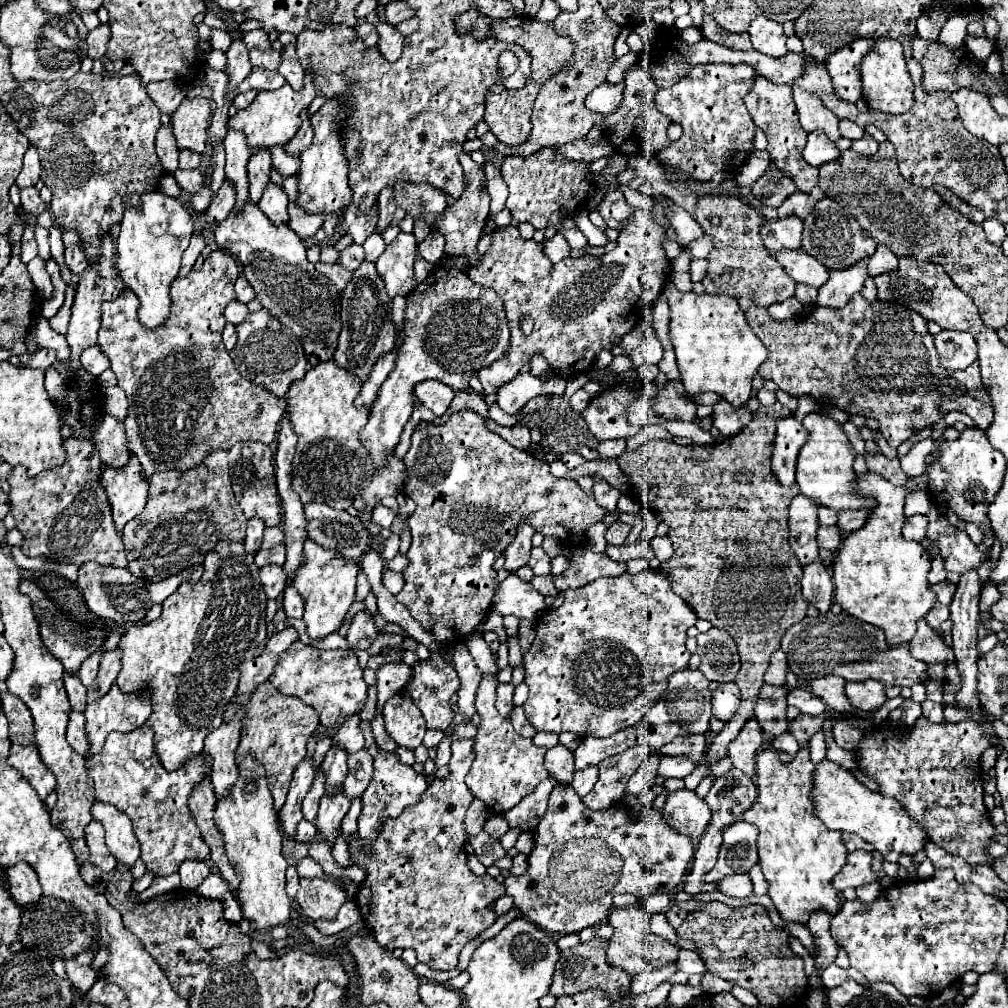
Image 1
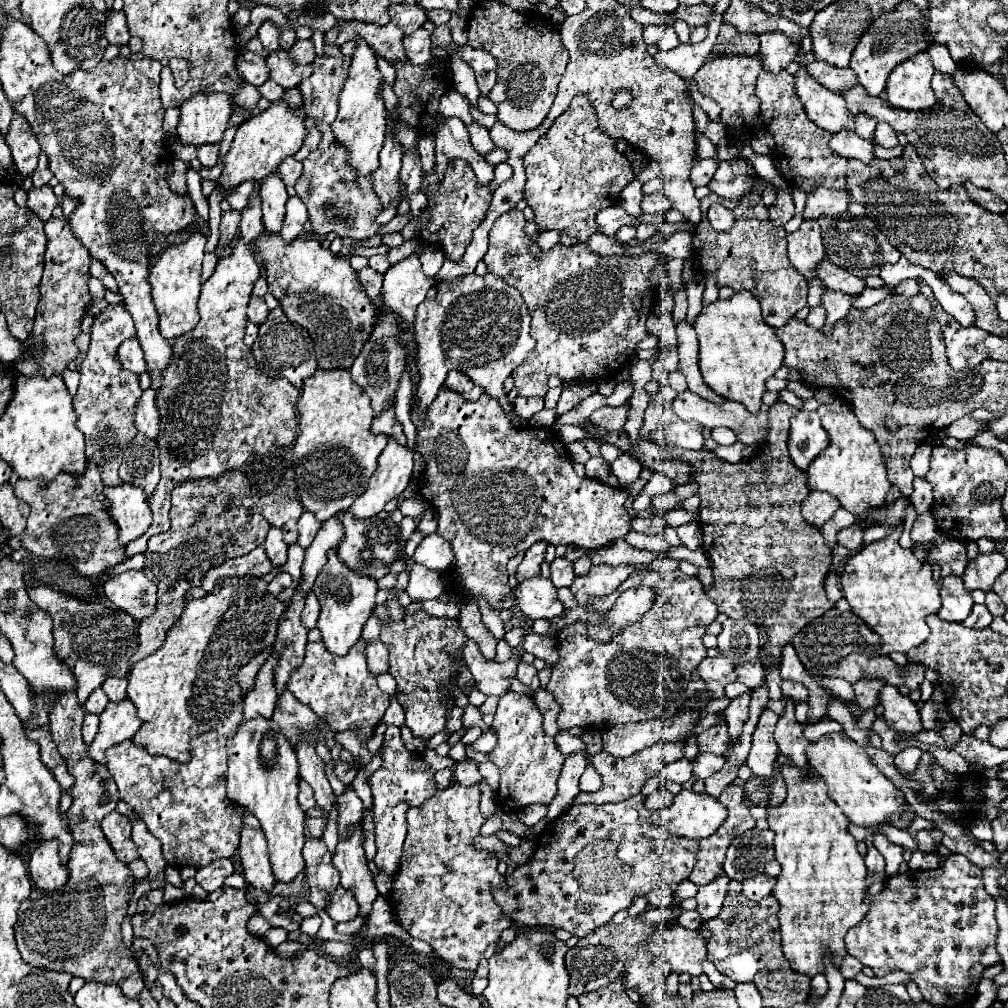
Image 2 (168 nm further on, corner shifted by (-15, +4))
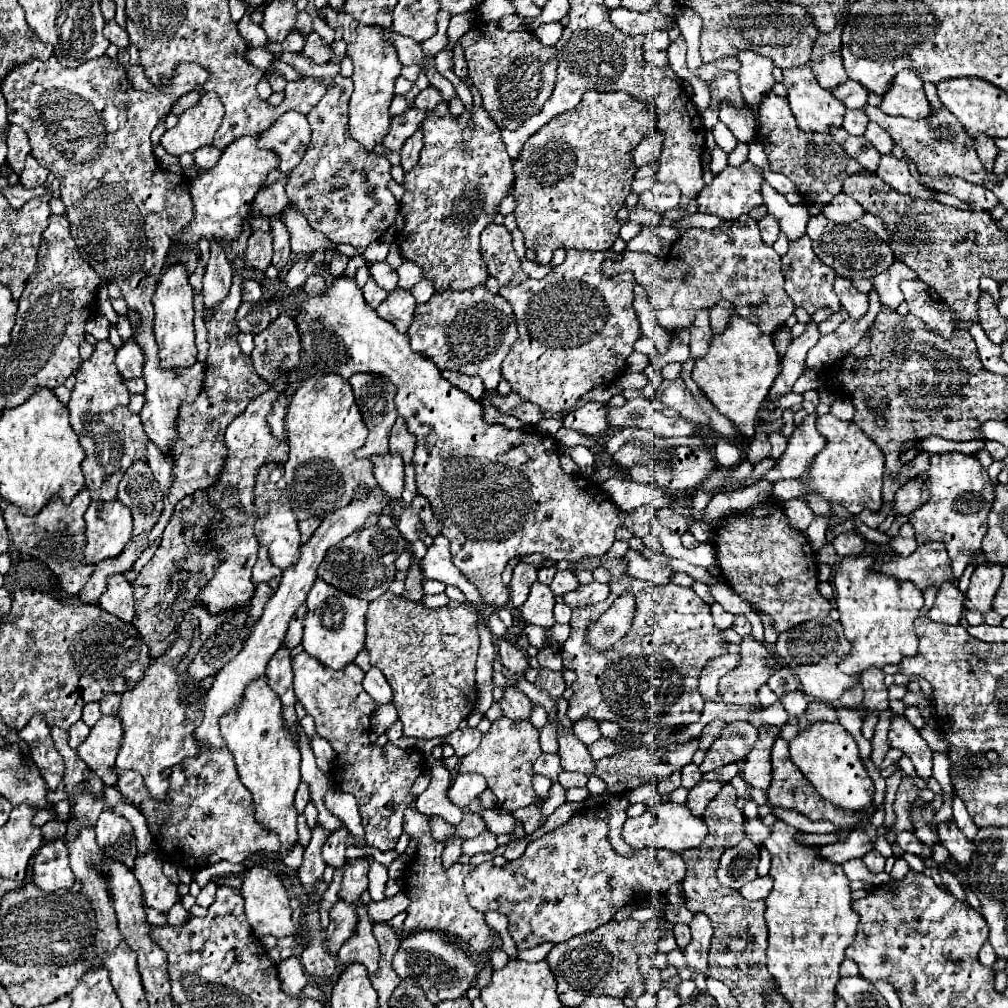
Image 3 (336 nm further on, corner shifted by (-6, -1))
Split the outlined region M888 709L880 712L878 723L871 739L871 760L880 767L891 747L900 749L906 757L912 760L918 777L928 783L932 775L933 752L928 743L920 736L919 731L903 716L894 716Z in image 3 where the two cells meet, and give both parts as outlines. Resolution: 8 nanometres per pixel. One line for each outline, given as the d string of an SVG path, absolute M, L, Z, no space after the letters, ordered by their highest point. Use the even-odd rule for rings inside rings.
M888 709L886 712L880 712L878 715L878 723L876 723L876 728L874 729L874 735L871 739L871 760L876 767L880 767L882 761L884 760L888 750L890 750L889 741L887 740L889 733L889 728L892 725L893 712Z
M894 716L891 724L887 733L890 748L900 749L906 757L910 757L918 777L928 783L930 777L933 777L933 752L928 747L928 743L905 717Z

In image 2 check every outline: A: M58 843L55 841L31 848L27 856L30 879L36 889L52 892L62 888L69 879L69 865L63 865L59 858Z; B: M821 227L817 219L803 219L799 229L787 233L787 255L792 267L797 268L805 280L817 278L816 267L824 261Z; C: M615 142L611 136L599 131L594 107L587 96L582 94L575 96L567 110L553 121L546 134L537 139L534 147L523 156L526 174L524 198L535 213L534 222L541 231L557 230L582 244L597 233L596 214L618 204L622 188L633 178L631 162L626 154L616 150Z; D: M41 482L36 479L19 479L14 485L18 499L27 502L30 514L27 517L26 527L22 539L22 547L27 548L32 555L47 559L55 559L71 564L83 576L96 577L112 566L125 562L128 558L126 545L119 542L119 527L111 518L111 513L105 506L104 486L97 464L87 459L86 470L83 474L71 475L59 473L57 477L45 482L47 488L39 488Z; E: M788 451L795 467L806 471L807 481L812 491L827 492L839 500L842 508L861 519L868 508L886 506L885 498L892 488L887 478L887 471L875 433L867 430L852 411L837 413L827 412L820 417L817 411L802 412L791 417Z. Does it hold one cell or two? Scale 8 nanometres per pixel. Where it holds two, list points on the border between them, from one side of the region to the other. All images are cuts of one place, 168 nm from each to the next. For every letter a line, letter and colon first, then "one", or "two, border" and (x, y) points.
A: one
B: one
C: one
D: one
E: two, border (821, 417), (822, 427), (828, 435), (828, 443), (810, 462), (806, 471)

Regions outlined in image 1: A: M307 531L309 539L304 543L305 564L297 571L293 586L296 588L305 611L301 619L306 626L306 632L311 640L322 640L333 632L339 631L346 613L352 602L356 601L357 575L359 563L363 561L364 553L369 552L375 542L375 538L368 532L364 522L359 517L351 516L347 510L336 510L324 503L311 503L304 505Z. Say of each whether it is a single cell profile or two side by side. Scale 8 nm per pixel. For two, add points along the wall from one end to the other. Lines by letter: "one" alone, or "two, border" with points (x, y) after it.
A: two, border (309, 539), (329, 550), (335, 550), (345, 559), (358, 564)

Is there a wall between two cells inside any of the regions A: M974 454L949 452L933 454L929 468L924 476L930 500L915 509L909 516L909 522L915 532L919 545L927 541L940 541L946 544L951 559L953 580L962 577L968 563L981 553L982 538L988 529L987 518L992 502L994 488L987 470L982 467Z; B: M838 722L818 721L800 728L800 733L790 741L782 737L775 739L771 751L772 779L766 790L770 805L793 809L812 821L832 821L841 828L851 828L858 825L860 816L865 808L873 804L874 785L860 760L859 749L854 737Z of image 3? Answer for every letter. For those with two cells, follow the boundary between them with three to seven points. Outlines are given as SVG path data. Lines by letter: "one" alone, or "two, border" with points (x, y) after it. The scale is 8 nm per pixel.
A: one
B: two, border (789, 743), (789, 758), (826, 801), (828, 800), (848, 811), (861, 811)

